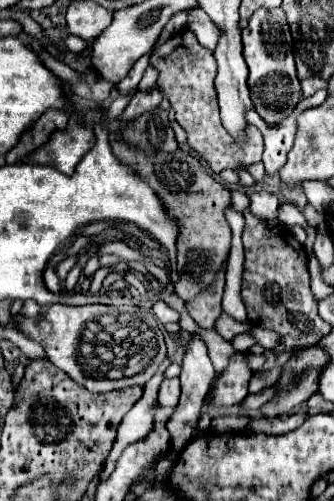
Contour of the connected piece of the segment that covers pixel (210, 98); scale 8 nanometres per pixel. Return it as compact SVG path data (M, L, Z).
M190 29L176 33L162 45L158 45L150 55L150 65L158 71L158 91L162 99L166 99L174 113L176 121L188 133L188 145L212 167L214 173L224 169L238 169L240 165L258 163L262 157L262 135L258 129L250 125L250 141L238 145L230 141L230 135L220 123L218 115L218 101L214 91L214 75L216 75L216 59L212 51L202 47L196 35Z

